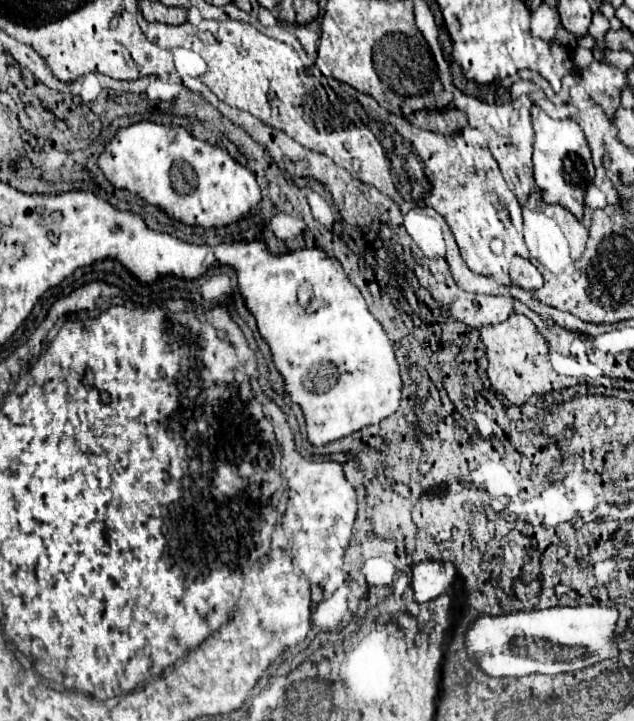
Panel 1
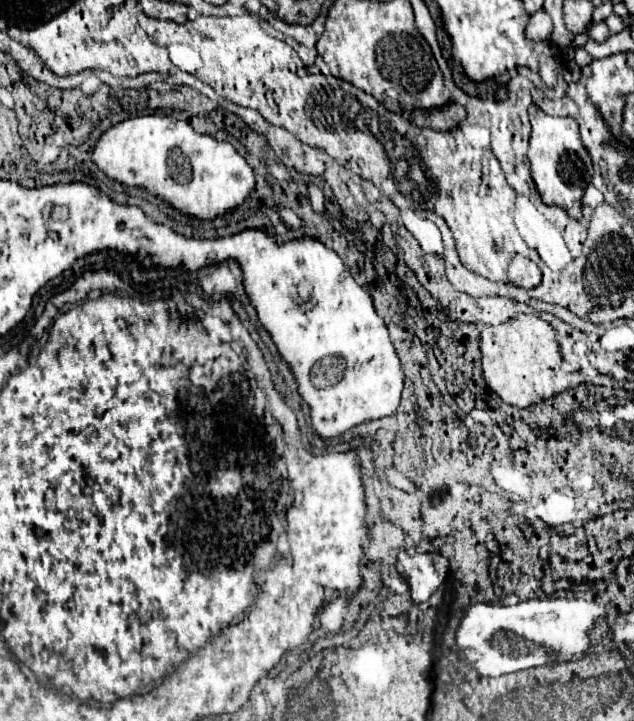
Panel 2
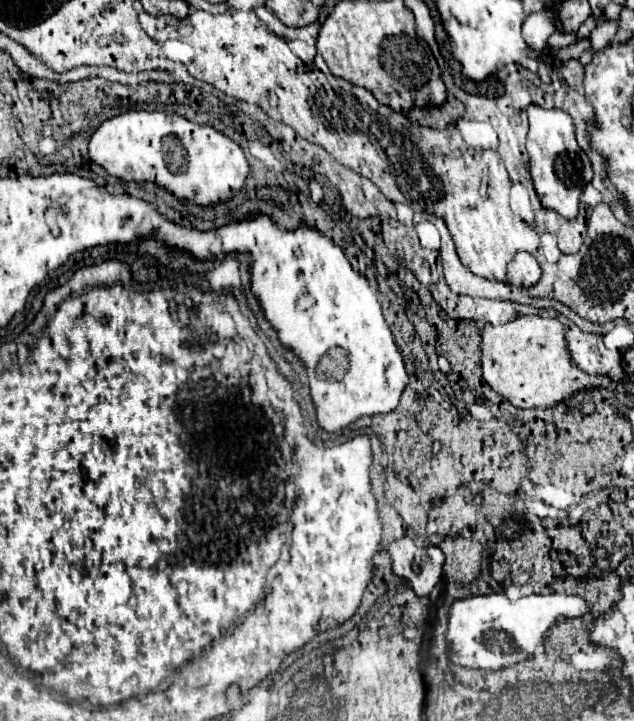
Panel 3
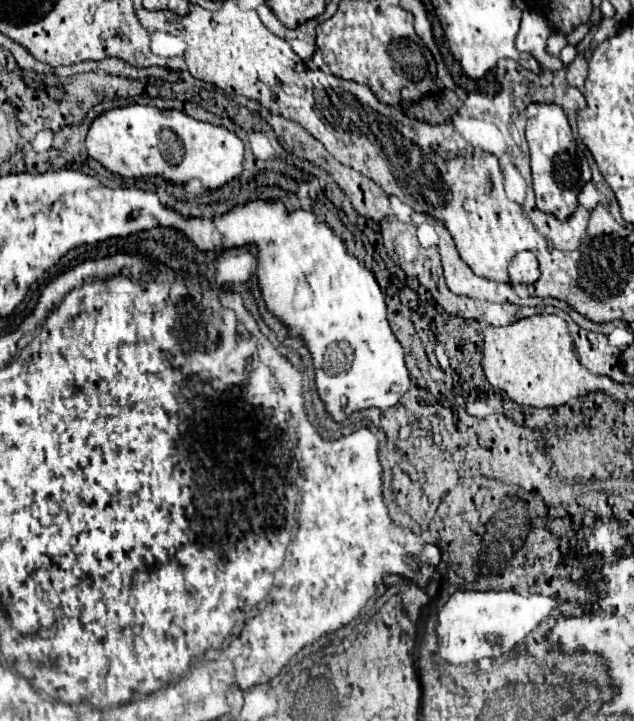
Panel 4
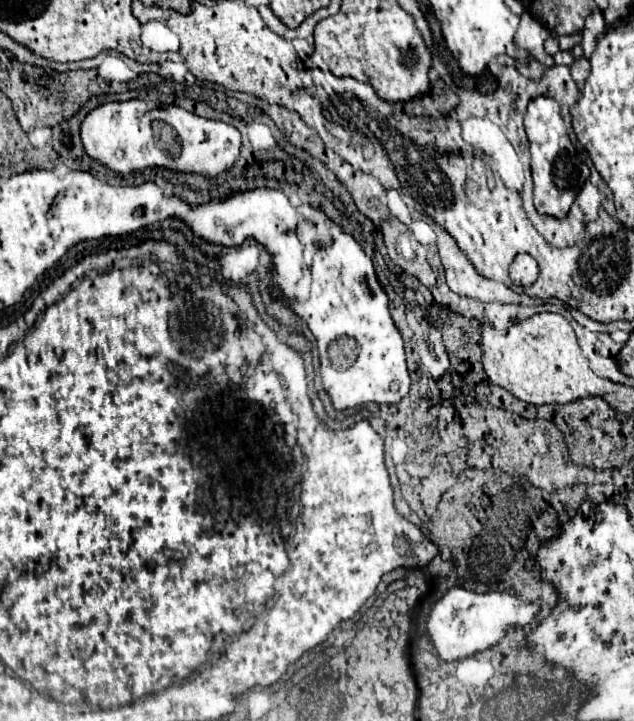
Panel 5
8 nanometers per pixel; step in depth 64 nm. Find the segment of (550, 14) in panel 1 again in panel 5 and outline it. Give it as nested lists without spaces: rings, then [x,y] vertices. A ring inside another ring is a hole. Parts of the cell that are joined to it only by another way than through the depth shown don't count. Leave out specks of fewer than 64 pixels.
[[[524,12],[520,16],[520,28],[514,36],[514,44],[518,48],[528,50],[544,66],[556,66],[554,58],[544,52],[544,40],[548,36],[550,36],[548,28],[544,28],[544,24],[540,24],[540,20],[536,20],[536,16],[532,16],[530,12]]]

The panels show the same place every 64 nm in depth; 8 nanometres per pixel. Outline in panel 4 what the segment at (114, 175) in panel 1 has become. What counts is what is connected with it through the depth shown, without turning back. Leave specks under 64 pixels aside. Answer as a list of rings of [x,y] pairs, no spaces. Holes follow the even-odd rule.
[[[128,106],[104,112],[88,130],[86,150],[90,158],[106,170],[120,176],[160,176],[176,186],[186,186],[192,178],[202,182],[202,188],[220,190],[244,172],[244,144],[222,126],[198,122],[178,110],[158,110],[154,106]]]

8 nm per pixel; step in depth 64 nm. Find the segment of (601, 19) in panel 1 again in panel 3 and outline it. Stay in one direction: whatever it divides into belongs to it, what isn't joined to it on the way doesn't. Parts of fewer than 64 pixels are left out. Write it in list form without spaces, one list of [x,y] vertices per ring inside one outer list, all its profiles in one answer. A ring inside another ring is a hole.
[[[600,22],[600,24],[592,30],[592,34],[590,34],[592,48],[594,48],[594,50],[602,50],[604,46],[608,46],[608,44],[612,42],[616,30],[618,30],[616,22]]]

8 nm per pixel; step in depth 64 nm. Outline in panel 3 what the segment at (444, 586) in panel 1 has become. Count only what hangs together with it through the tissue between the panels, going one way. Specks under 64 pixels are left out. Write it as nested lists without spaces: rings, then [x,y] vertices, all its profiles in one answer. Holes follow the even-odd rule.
[[[402,538],[388,546],[392,570],[406,580],[418,598],[424,598],[442,578],[444,554],[440,548],[416,546],[410,538]]]

